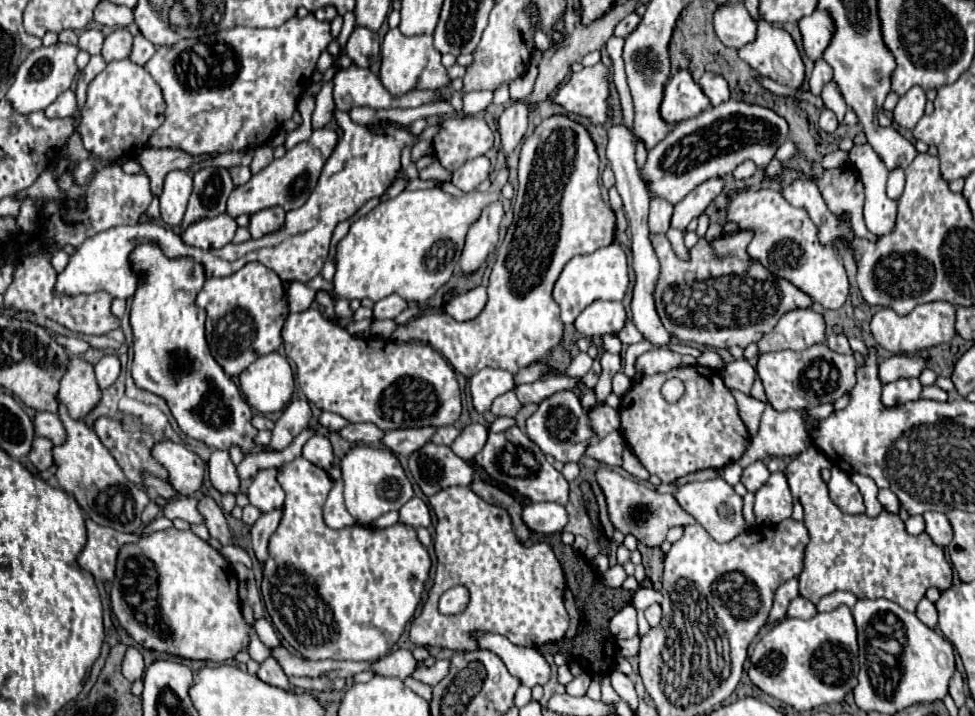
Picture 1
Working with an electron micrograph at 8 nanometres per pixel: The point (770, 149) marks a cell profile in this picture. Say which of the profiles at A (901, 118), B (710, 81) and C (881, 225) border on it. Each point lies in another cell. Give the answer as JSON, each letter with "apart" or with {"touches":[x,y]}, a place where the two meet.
{"A":"apart","B":{"touches":[721,103]},"C":"apart"}

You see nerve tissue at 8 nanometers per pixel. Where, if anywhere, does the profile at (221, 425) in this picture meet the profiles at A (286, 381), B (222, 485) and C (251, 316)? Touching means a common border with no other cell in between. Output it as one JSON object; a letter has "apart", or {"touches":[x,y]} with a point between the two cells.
{"A":{"touches":[244,397]},"B":{"touches":[219,449]},"C":{"touches":[204,332]}}

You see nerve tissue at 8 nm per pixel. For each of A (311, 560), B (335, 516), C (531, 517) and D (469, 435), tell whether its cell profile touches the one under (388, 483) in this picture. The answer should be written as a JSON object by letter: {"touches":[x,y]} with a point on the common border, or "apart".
{"A":{"touches":[364,525]},"B":{"touches":[344,501]},"C":"apart","D":"apart"}

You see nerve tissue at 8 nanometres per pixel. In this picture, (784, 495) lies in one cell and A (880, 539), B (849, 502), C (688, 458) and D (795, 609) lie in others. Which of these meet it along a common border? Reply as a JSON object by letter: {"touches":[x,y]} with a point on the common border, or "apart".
{"A":{"touches":[789,486]},"B":"apart","C":"apart","D":"apart"}

